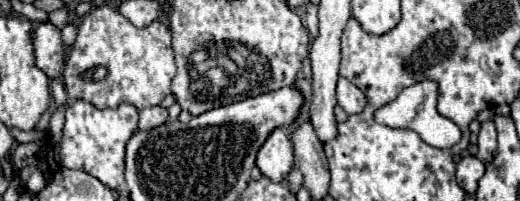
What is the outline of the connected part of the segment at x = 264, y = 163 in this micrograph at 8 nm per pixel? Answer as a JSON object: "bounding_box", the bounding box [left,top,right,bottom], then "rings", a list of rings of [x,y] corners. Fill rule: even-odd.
{"bounding_box":[256,129,294,181],"rings":[[[274,129],[256,155],[256,165],[272,181],[288,177],[294,165],[294,147],[282,129]]]}

